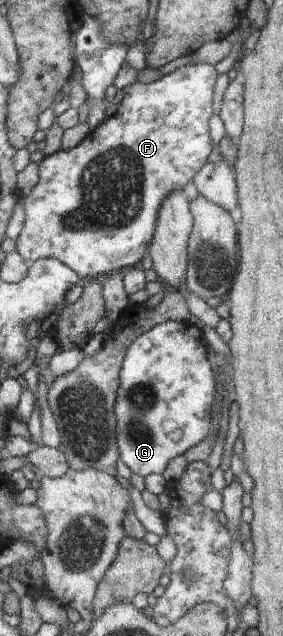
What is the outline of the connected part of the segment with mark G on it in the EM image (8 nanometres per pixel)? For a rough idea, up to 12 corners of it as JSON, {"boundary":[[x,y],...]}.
{"boundary":[[169,320],[127,348],[114,414],[145,477],[208,434],[203,331]]}

